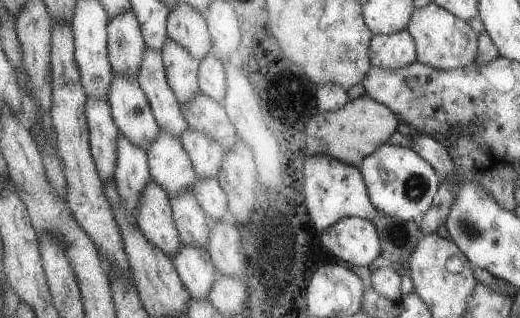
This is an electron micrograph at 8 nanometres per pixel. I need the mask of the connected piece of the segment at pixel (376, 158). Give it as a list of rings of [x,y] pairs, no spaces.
[[[386,143],[366,157],[360,168],[369,187],[370,200],[377,210],[404,222],[420,221],[430,210],[441,188],[442,178],[436,168],[409,147]]]

